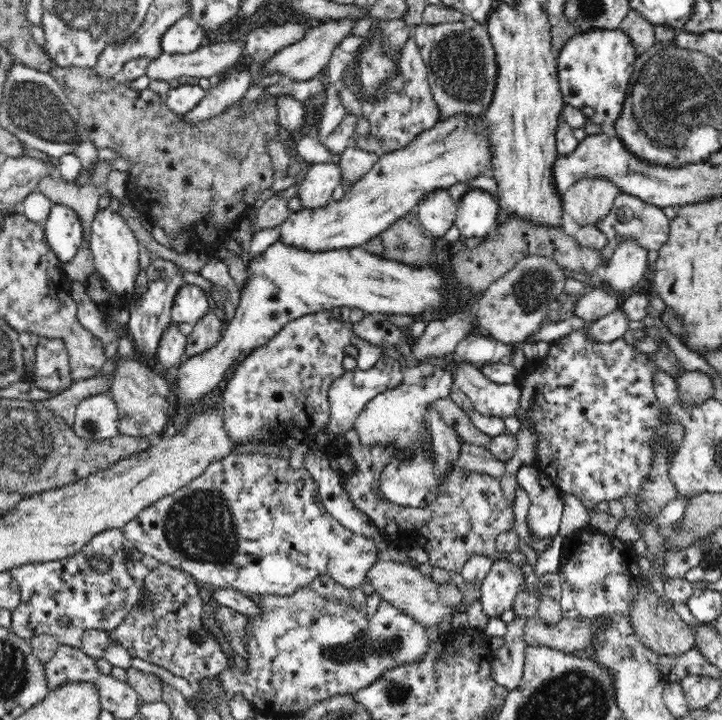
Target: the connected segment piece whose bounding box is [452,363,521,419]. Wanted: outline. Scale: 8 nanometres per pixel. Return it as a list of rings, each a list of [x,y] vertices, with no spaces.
[[[458,364],[452,372],[455,390],[460,390],[481,415],[506,418],[516,416],[520,410],[520,387],[513,384],[496,384],[485,378],[472,364]]]

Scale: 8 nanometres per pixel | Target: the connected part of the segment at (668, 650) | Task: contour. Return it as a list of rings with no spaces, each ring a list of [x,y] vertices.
[[[642,586],[639,587],[639,593],[631,607],[630,616],[636,638],[660,657],[666,656],[669,658],[672,655],[684,654],[695,644],[691,626],[686,625],[681,620],[673,607],[666,606],[655,593],[644,589]]]

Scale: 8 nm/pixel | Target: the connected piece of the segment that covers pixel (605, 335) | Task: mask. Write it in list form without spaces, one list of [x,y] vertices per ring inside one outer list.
[[[622,307],[616,308],[614,312],[588,323],[586,337],[595,342],[612,342],[617,338],[623,338],[628,332],[628,317]]]

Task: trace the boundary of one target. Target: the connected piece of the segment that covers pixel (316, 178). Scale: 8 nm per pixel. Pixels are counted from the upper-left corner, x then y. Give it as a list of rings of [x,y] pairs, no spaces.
[[[316,163],[308,167],[296,196],[301,200],[302,208],[315,209],[326,205],[338,186],[350,187],[344,186],[340,167],[334,163]]]

